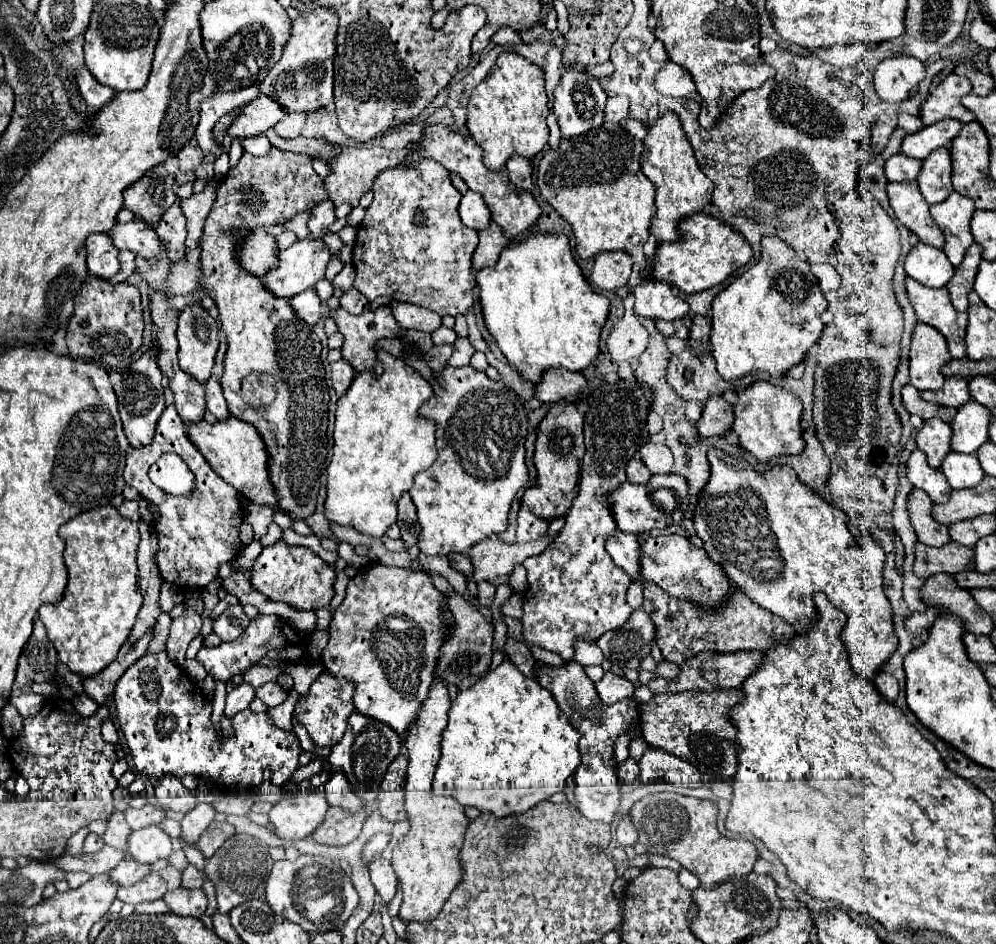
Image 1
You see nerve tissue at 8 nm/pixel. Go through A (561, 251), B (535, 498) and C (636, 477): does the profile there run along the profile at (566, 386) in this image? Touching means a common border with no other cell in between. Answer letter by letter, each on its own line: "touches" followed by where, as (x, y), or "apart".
A: touches (557, 367)
B: touches (561, 400)
C: apart

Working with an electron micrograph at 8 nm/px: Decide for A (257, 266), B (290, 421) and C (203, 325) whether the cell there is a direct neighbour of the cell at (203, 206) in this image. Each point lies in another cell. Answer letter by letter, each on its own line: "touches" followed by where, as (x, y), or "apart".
A: apart
B: touches (210, 210)
C: apart

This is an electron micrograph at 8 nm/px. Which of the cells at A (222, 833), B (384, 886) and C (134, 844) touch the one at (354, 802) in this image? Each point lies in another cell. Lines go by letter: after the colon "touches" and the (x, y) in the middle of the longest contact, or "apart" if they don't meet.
A: apart
B: apart
C: apart

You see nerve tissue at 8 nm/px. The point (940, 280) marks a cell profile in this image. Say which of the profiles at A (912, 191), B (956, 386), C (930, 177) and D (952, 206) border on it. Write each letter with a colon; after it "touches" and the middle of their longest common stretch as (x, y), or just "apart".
A: touches (931, 245)
B: apart
C: apart
D: touches (948, 259)

